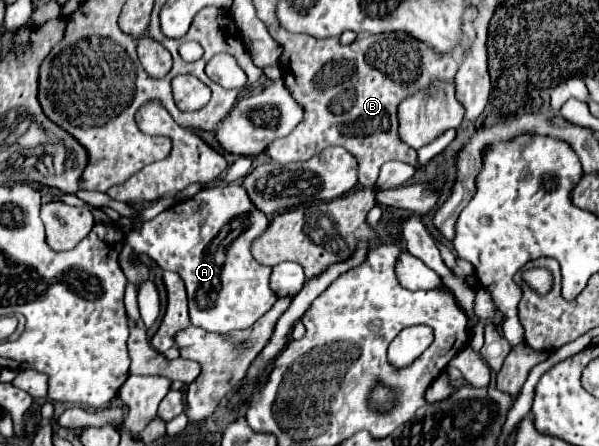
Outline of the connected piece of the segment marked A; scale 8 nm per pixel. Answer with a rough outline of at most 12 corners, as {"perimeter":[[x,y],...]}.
{"perimeter":[[244,186],[200,190],[124,236],[180,274],[192,326],[250,328],[278,300]]}

